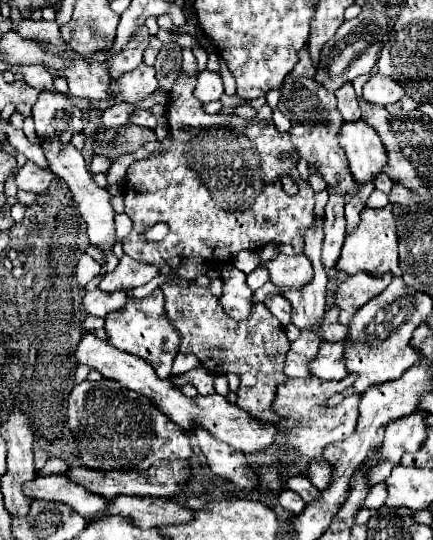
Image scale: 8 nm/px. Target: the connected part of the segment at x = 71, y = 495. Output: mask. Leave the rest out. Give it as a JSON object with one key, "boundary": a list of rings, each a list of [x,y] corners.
{"boundary":[[[49,474],[39,476],[33,482],[27,482],[23,486],[23,492],[35,500],[57,500],[69,504],[75,512],[85,516],[87,520],[95,518],[101,512],[107,512],[109,502],[105,496],[95,496],[93,492],[87,492],[83,486],[75,484],[73,480],[65,478],[63,474]]]}

